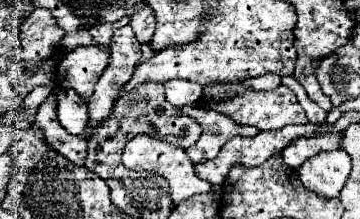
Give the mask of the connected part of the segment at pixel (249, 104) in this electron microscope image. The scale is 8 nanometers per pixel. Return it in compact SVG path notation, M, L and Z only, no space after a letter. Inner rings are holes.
M279 85L273 91L245 91L241 95L235 95L231 99L205 99L201 97L197 103L193 103L195 107L203 107L203 109L213 109L217 113L223 113L227 117L231 117L235 123L239 125L253 125L259 127L259 131L271 131L271 129L281 129L285 125L291 123L299 123L305 125L309 123L305 117L305 111L301 111L301 105L297 103L297 97L293 95L293 91L285 85Z

